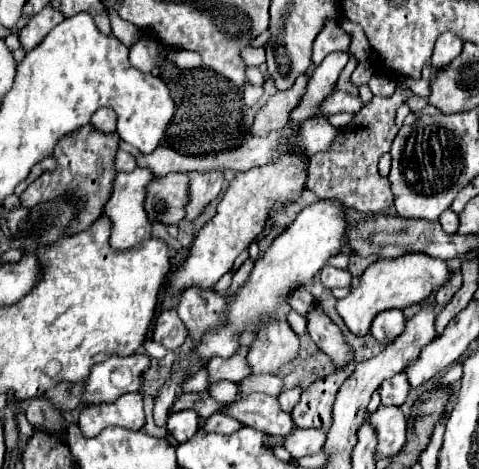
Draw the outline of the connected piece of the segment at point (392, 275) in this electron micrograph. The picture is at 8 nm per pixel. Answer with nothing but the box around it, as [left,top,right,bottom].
[336,256,450,336]

